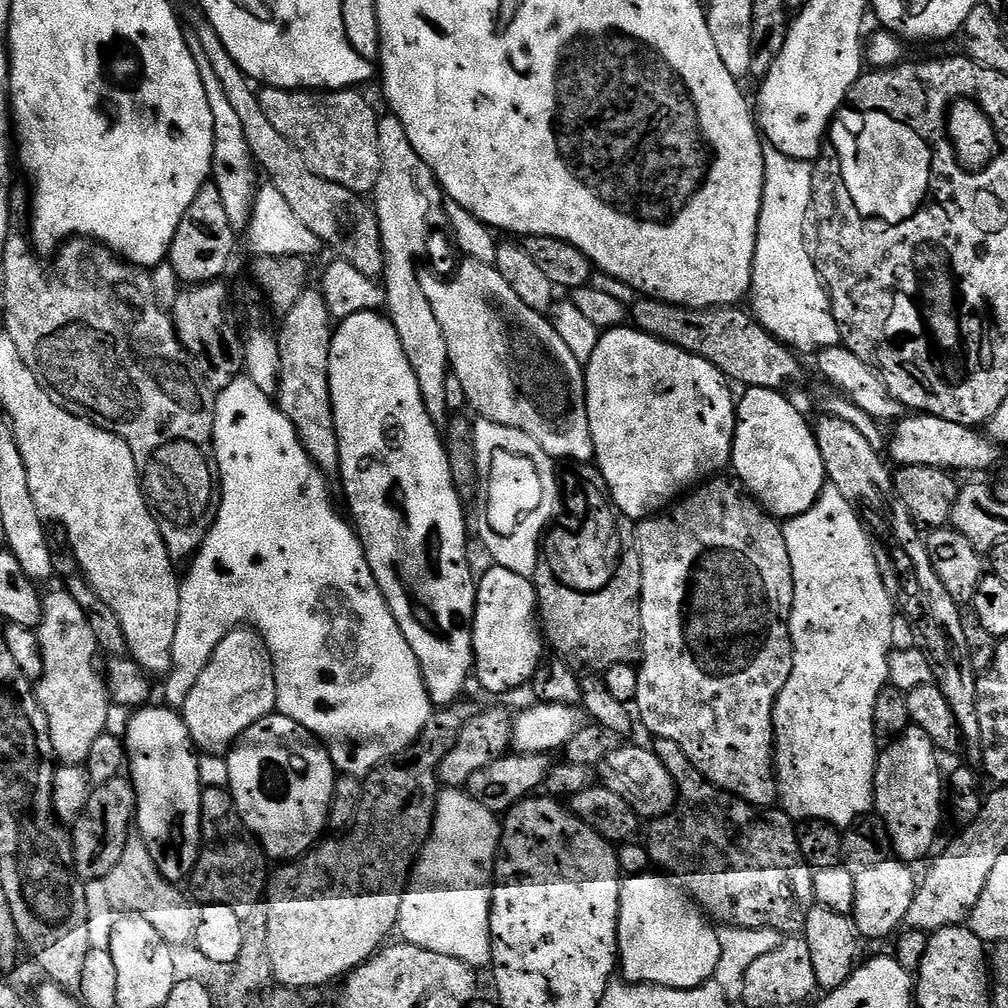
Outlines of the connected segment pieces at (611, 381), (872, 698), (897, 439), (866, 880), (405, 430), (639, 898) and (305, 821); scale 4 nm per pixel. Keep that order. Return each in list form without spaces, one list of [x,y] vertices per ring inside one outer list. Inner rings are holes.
[[[635,326],[610,328],[601,335],[598,346],[594,346],[594,354],[584,370],[584,385],[586,386],[586,402],[588,403],[588,417],[590,418],[590,434],[596,447],[594,463],[608,484],[612,501],[616,503],[618,510],[622,514],[626,514],[633,522],[646,520],[649,516],[665,511],[685,490],[715,477],[719,473],[716,472],[719,468],[727,469],[729,467],[732,459],[732,439],[736,433],[737,401],[734,396],[732,400],[732,392],[728,389],[730,387],[728,377],[722,375],[713,364],[706,362],[706,358],[698,358],[678,346],[662,342],[658,338],[640,331]]]
[[[826,486],[820,491],[816,505],[806,510],[800,516],[793,516],[783,525],[786,538],[786,550],[790,550],[790,566],[794,578],[794,602],[792,603],[792,617],[788,625],[792,635],[792,657],[794,666],[790,670],[790,682],[782,686],[782,694],[778,694],[776,705],[772,711],[772,726],[774,730],[774,763],[776,766],[776,791],[779,803],[784,803],[783,811],[793,821],[824,820],[835,826],[855,824],[857,820],[867,817],[873,811],[875,794],[875,772],[878,757],[878,737],[874,730],[874,702],[878,702],[878,694],[888,683],[888,656],[892,651],[892,631],[894,618],[898,615],[895,604],[886,590],[886,582],[882,582],[882,574],[878,570],[878,562],[874,558],[874,550],[858,514],[838,494],[838,490]]]
[[[908,414],[893,428],[896,429],[892,432],[892,456],[900,466],[934,466],[956,474],[984,472],[987,468],[995,469],[996,459],[1002,455],[1001,449],[983,431],[967,428],[958,422],[946,422],[946,418]]]
[[[893,858],[878,862],[878,866],[866,866],[855,873],[854,906],[852,920],[856,923],[857,933],[868,940],[884,940],[904,924],[910,910],[910,902],[916,897],[918,876],[904,861]],[[896,928],[896,929],[895,929]]]
[[[379,311],[358,312],[339,321],[338,327],[332,333],[328,373],[330,374],[330,398],[334,410],[334,422],[340,439],[338,479],[344,483],[344,496],[348,499],[349,510],[352,511],[351,519],[354,521],[356,535],[359,536],[364,547],[366,562],[370,562],[374,582],[378,582],[378,590],[382,590],[382,594],[390,606],[390,614],[394,614],[394,622],[398,622],[406,642],[410,642],[410,650],[414,650],[414,654],[418,658],[424,675],[424,685],[433,705],[455,704],[463,697],[460,695],[463,694],[464,687],[468,684],[468,676],[470,680],[470,673],[474,668],[471,622],[476,613],[477,581],[474,576],[472,580],[472,568],[468,565],[468,524],[464,521],[465,505],[459,494],[456,493],[456,487],[452,481],[450,462],[444,449],[441,429],[430,418],[430,414],[426,410],[426,402],[422,402],[422,390],[418,390],[418,378],[414,378],[414,370],[410,370],[406,350],[402,350],[402,342],[394,330],[392,321]]]
[[[664,874],[652,875],[630,876],[620,885],[618,964],[623,979],[630,984],[657,984],[663,988],[698,988],[709,983],[718,970],[717,929],[679,883]]]
[[[279,714],[262,718],[243,732],[226,759],[229,766],[227,789],[232,793],[242,822],[269,857],[277,856],[277,861],[287,862],[304,855],[325,835],[338,773],[327,748],[301,724]]]

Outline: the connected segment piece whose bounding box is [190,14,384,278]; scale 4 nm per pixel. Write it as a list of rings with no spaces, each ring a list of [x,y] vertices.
[[[197,14],[191,17],[190,23],[199,35],[200,45],[203,45],[203,52],[210,58],[211,69],[226,92],[226,97],[234,106],[239,121],[242,122],[243,133],[246,142],[250,146],[250,154],[253,155],[259,171],[273,184],[278,186],[282,198],[290,205],[290,210],[299,218],[309,230],[318,234],[321,245],[333,248],[335,255],[360,270],[362,274],[371,278],[380,278],[384,274],[384,251],[382,250],[382,238],[378,230],[378,218],[375,207],[368,204],[363,195],[358,192],[346,190],[346,186],[338,186],[338,182],[330,182],[322,178],[302,158],[302,150],[290,142],[281,134],[275,126],[266,118],[266,110],[262,110],[260,97],[253,81],[241,70],[238,62],[230,58],[226,46],[222,46],[222,38],[214,30],[214,26],[207,16]]]

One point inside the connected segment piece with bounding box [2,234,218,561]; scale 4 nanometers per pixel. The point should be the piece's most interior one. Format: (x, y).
(105, 349)

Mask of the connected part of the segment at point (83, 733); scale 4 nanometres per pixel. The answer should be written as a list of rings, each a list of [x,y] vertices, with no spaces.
[[[60,590],[60,592],[47,592],[43,593],[42,599],[44,605],[42,606],[42,622],[38,629],[40,637],[40,649],[42,650],[42,658],[44,659],[44,669],[42,670],[42,678],[35,685],[36,697],[42,706],[42,710],[48,719],[48,729],[50,730],[50,742],[52,743],[53,757],[61,765],[75,764],[77,766],[83,765],[87,761],[90,754],[90,746],[94,746],[96,739],[103,734],[109,727],[108,725],[108,706],[110,707],[109,683],[106,679],[105,673],[102,671],[102,662],[100,666],[101,650],[100,643],[94,638],[94,630],[90,630],[90,622],[86,622],[86,614],[82,614],[82,606],[78,606],[78,602],[74,602],[72,595],[67,590]]]

